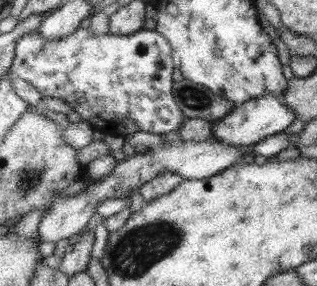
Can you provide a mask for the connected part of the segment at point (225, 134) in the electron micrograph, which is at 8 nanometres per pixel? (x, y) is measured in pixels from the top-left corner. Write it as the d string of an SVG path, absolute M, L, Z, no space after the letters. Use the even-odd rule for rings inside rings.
M268 93L260 98L238 103L218 121L212 121L212 138L222 143L234 145L253 145L276 133L283 133L296 118L296 111L284 103L283 94Z

